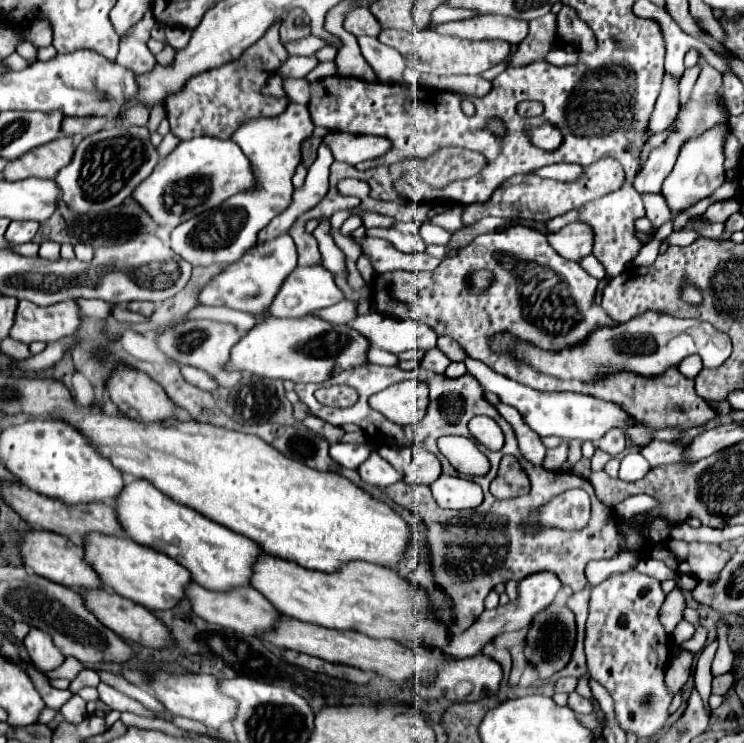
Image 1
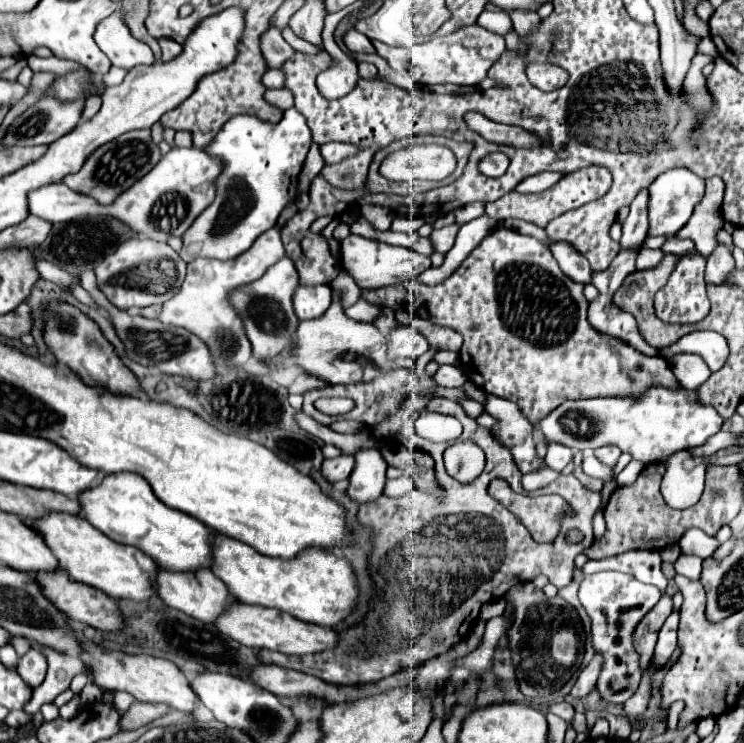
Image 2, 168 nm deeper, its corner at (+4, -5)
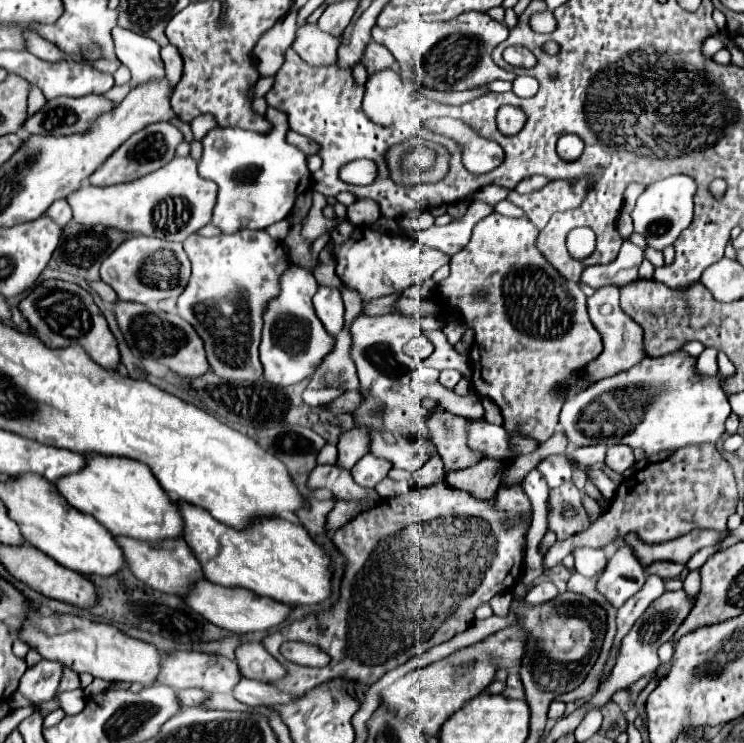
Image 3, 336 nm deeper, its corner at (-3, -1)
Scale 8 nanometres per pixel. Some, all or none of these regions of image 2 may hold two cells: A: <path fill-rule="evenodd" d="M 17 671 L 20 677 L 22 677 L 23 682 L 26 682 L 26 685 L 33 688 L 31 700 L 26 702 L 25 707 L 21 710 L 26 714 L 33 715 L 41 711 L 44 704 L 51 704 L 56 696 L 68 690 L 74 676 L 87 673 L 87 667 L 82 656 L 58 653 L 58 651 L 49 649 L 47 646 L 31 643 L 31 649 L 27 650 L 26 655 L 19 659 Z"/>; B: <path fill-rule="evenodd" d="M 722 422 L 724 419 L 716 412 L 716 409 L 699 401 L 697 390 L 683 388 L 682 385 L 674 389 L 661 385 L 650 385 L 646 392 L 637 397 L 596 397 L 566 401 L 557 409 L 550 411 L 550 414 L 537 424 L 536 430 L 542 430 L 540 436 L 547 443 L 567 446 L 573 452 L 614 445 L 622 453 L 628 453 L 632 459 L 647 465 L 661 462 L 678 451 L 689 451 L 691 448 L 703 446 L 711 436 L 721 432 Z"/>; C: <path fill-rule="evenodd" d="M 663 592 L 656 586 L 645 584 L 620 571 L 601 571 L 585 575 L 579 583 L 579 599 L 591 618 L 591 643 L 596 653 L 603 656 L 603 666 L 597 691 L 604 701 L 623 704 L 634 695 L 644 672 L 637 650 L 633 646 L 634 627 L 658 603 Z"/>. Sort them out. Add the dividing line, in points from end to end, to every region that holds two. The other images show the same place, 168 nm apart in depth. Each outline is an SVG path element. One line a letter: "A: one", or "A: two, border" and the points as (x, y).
A: two, border (31, 649), (36, 648), (44, 656), (47, 663), (47, 673), (44, 679), (33, 689)
B: one
C: one

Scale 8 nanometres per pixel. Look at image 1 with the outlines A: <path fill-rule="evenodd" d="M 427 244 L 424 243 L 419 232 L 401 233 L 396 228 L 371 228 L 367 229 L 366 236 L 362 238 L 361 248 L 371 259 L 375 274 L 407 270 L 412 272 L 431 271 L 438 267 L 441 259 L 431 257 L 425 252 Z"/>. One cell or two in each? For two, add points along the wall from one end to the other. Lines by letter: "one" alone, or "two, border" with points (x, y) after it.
A: two, border (366, 236), (387, 240), (403, 252), (424, 252)

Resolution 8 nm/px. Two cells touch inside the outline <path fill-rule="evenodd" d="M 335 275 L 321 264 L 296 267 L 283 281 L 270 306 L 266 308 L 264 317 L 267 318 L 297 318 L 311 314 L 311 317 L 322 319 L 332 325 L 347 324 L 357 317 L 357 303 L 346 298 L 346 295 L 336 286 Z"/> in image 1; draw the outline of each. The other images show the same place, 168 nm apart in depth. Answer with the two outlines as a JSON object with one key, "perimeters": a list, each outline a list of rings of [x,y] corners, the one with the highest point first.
{"perimeters":[[[[296,264],[296,267],[283,281],[270,306],[266,308],[264,317],[267,318],[297,318],[312,314],[313,311],[334,306],[345,302],[348,298],[336,286],[335,275],[330,273],[321,264],[304,266]]],[[[345,300],[345,302],[337,303],[334,306],[313,311],[311,317],[322,319],[332,325],[347,324],[351,319],[357,317],[357,303],[353,300]]]]}

